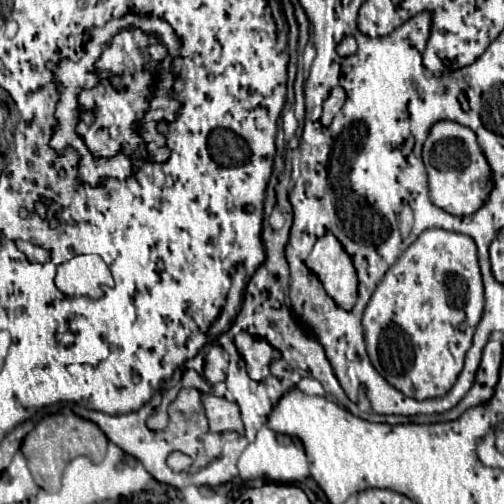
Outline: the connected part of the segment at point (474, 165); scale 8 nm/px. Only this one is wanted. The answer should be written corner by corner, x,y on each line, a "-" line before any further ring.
438,121
424,143
422,157
430,183
430,201
436,207
450,215
472,215
484,205
494,187
492,171
472,129
454,121

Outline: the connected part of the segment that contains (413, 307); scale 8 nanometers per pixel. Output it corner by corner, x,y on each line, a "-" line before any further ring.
426,229
388,269
364,309
362,327
366,351
374,369
406,397
414,397
418,401
442,397
456,383
464,367
464,357
472,345
472,335
482,317
482,311
484,289
476,257
476,243
462,233

